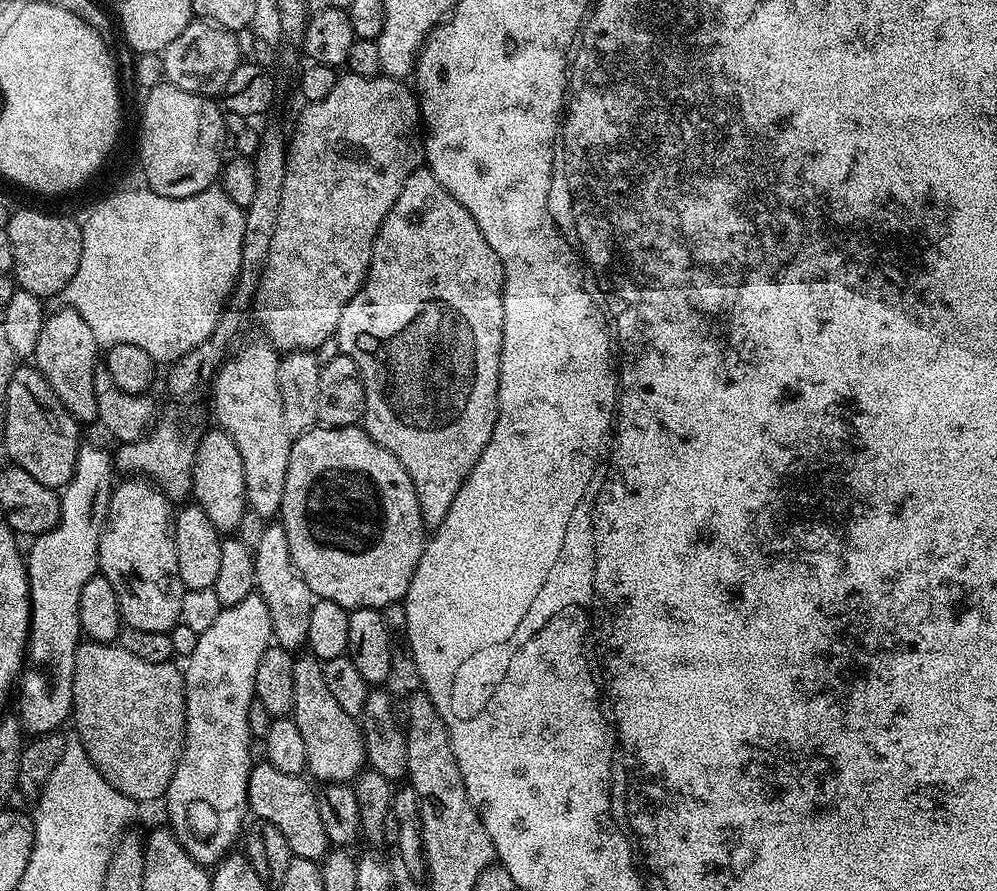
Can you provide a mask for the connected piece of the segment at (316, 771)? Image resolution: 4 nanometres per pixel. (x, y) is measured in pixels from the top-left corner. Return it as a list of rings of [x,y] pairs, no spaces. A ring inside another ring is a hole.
[[[311,654],[300,655],[292,661],[294,706],[291,719],[296,721],[298,730],[302,730],[302,738],[306,742],[307,775],[313,781],[320,780],[324,784],[347,784],[355,781],[366,768],[364,736],[360,732],[357,717],[346,714],[346,710],[342,710],[342,706],[338,706],[338,702],[330,694],[326,681],[322,679],[321,661]]]

